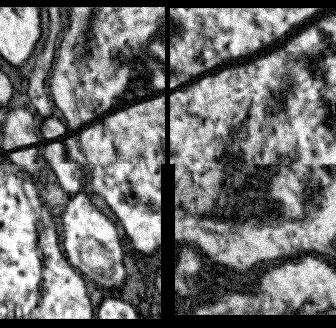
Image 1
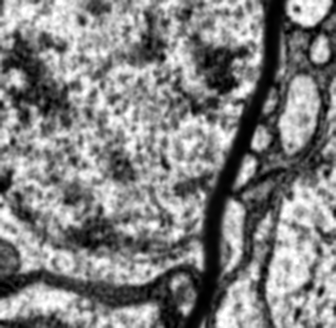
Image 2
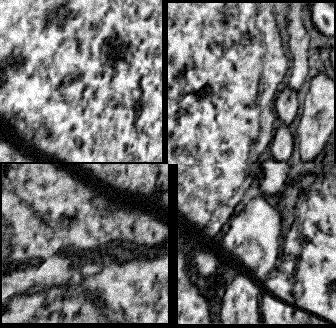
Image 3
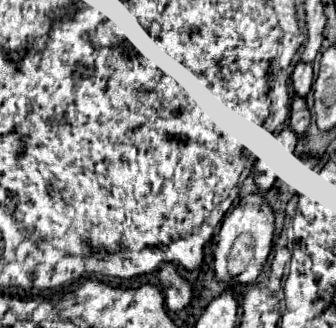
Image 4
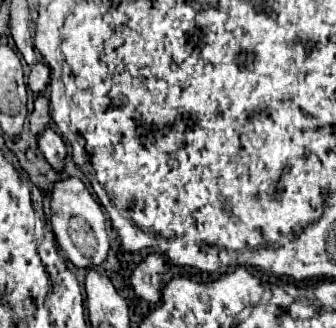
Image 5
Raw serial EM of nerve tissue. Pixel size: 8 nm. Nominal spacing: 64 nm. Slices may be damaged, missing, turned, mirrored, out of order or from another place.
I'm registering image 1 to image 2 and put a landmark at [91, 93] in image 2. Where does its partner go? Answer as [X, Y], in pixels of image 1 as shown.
[254, 78]

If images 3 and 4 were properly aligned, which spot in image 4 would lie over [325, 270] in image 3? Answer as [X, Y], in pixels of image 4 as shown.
[312, 277]

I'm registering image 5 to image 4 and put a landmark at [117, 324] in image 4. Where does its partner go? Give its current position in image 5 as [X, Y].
[216, 321]

